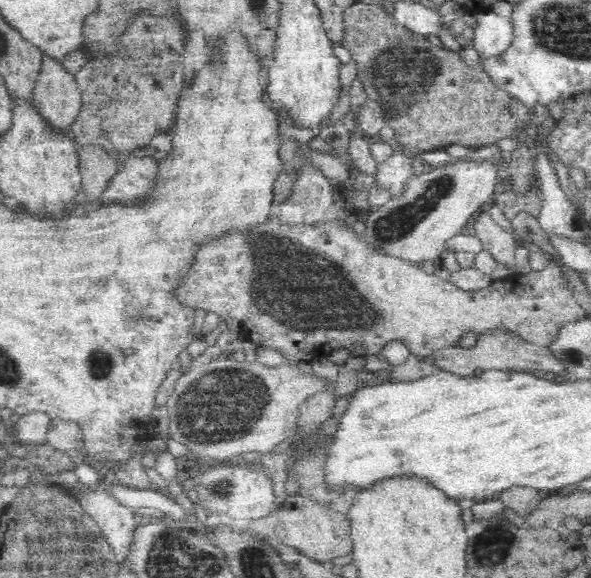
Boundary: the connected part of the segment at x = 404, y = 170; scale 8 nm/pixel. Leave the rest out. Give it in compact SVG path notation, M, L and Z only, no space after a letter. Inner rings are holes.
M392 152L392 156L382 162L382 164L377 163L377 173L375 176L375 187L385 189L391 193L391 198L396 198L404 192L404 184L409 181L409 179L414 175L413 169L413 159L408 158L400 152Z

